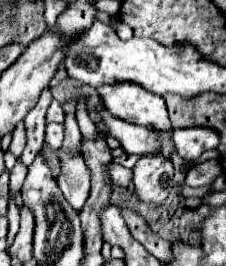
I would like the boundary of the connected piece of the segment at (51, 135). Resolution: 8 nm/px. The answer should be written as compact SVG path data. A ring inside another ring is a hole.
M46 124L46 144L52 150L58 150L62 146L64 138L64 126L62 124Z

